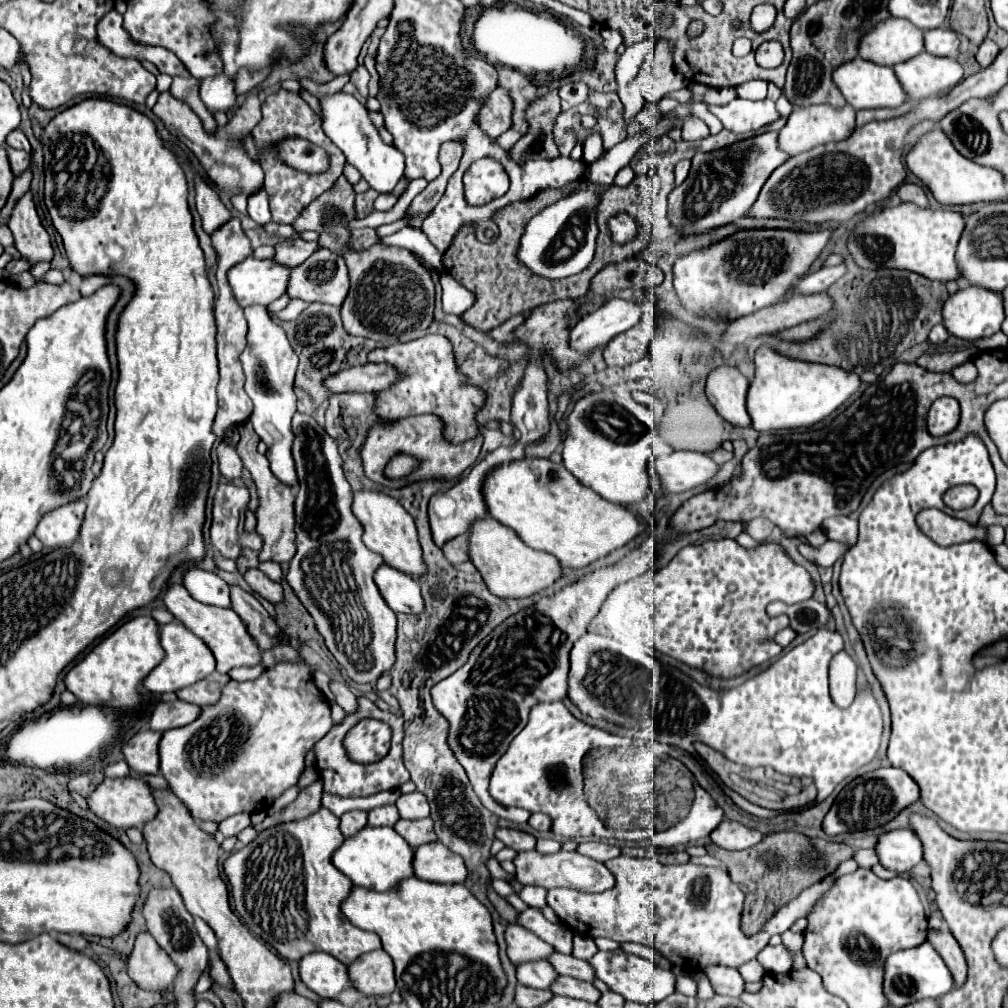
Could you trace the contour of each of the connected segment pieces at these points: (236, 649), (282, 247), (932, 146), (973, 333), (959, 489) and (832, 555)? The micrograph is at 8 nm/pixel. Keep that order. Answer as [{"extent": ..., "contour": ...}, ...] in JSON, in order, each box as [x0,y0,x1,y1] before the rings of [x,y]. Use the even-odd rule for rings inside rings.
[{"extent":[162,584,260,672],"contour":[[[172,584],[164,598],[162,598],[166,610],[184,624],[192,634],[196,634],[214,654],[216,658],[216,672],[230,672],[238,666],[256,666],[260,664],[260,648],[252,640],[252,636],[246,630],[246,624],[242,624],[240,616],[232,608],[218,608],[218,606],[206,606],[198,600],[194,600],[188,590],[182,584]]]},{"extent":[276,238,318,268],"contour":[[[288,238],[278,242],[276,246],[276,262],[288,268],[296,268],[300,266],[304,260],[308,260],[308,256],[312,256],[312,252],[316,252],[318,242],[304,242],[302,238]]]},{"extent":[906,128,1006,206],"contour":[[[940,128],[924,134],[906,154],[906,166],[908,170],[918,176],[924,186],[932,192],[932,196],[942,206],[954,206],[954,204],[974,204],[974,202],[1002,202],[1006,200],[1004,190],[1004,176],[996,172],[994,168],[986,168],[980,164],[974,164],[972,160],[964,158],[944,136]]]},{"extent":[942,286,1006,340],"contour":[[[966,286],[966,288],[960,288],[956,294],[952,294],[944,302],[942,318],[944,318],[942,324],[948,328],[948,332],[952,336],[962,338],[962,340],[978,340],[978,338],[1000,332],[1000,324],[1006,316],[1004,316],[1004,306],[1002,306],[1000,294],[980,288],[980,286]]]},{"extent":[944,486,978,510],"contour":[[[954,486],[944,494],[944,502],[954,510],[962,510],[962,508],[970,508],[976,502],[976,496],[978,490],[974,486]]]},{"extent":[798,540,846,568],"contour":[[[828,540],[828,542],[824,542],[820,548],[812,548],[810,544],[800,544],[800,546],[798,546],[798,552],[800,552],[806,560],[814,562],[816,566],[830,568],[840,556],[844,556],[846,546],[840,544],[840,542]]]}]

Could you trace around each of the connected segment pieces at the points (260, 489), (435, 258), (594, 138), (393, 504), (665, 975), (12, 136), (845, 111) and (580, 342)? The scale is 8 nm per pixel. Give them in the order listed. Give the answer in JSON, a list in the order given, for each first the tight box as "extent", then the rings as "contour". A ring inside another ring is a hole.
[{"extent":[236,422,296,562],"contour":[[[250,422],[240,424],[238,426],[238,434],[240,434],[240,442],[236,444],[236,452],[244,462],[244,468],[252,474],[252,482],[256,484],[256,492],[258,492],[258,508],[256,508],[256,532],[262,538],[262,550],[258,554],[260,562],[272,560],[272,562],[290,562],[296,554],[296,544],[294,544],[294,492],[292,488],[284,486],[282,482],[278,482],[272,472],[270,472],[270,464],[268,458],[258,454],[256,444],[258,444],[258,436],[252,428]]]},{"extent":[382,228,444,272],"contour":[[[402,228],[400,232],[392,234],[392,236],[386,236],[382,238],[384,244],[388,246],[400,246],[400,248],[406,248],[410,252],[414,252],[416,256],[424,258],[430,266],[434,266],[438,272],[444,272],[444,264],[442,264],[442,254],[434,248],[434,244],[426,238],[426,234],[422,230],[416,230],[416,228]]]},{"extent":[584,134,602,166],"contour":[[[598,134],[588,136],[588,140],[584,142],[584,162],[590,166],[594,164],[598,158],[602,156],[602,140]]]},{"extent":[352,490,426,578],"contour":[[[358,490],[352,494],[352,512],[360,520],[364,528],[364,544],[378,552],[386,564],[398,568],[412,578],[418,578],[426,572],[426,564],[422,560],[422,548],[418,544],[418,534],[414,526],[414,518],[400,506],[400,502],[388,494],[372,492],[372,490]]]},{"extent":[588,948,676,1004],"contour":[[[620,948],[612,950],[612,952],[596,952],[588,964],[592,964],[596,978],[600,978],[610,990],[622,994],[626,1000],[632,1002],[640,1002],[640,1004],[650,1004],[650,1002],[660,1002],[666,996],[670,996],[674,992],[676,986],[676,978],[670,970],[662,969],[640,956],[634,954],[626,954]]]},{"extent":[6,128,32,152],"contour":[[[16,128],[16,132],[10,132],[10,134],[8,134],[6,144],[8,144],[8,146],[12,146],[12,148],[18,148],[18,150],[26,150],[26,152],[30,152],[30,150],[32,150],[32,148],[30,148],[28,138],[24,136],[24,132],[22,132],[20,128]]]},{"extent":[778,104,856,158],"contour":[[[846,104],[842,110],[836,110],[832,106],[808,106],[808,108],[796,108],[790,116],[786,126],[778,134],[778,146],[782,152],[786,152],[790,158],[812,150],[814,146],[846,140],[856,128],[856,112],[850,104]]]},{"extent":[570,298,642,352],"contour":[[[610,298],[598,310],[586,314],[570,330],[570,346],[576,352],[592,352],[608,344],[620,332],[632,328],[642,314],[642,306],[622,298]]]}]

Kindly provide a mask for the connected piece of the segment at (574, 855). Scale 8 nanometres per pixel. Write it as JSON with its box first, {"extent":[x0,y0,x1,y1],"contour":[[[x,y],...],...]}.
{"extent":[512,850,614,892],"contour":[[[536,850],[518,852],[512,862],[516,866],[516,880],[520,884],[542,886],[546,890],[556,888],[556,886],[568,886],[580,892],[604,892],[614,886],[614,876],[602,862],[580,856],[578,852],[562,852],[562,850],[556,854],[540,854]]]}

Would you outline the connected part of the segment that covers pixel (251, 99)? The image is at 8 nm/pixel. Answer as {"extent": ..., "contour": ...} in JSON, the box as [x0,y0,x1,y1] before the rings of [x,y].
{"extent":[154,92,264,196],"contour":[[[170,92],[160,94],[158,104],[154,106],[154,114],[164,122],[166,130],[178,138],[202,164],[206,170],[206,176],[210,182],[214,182],[218,188],[228,192],[230,196],[234,194],[246,194],[252,196],[252,192],[258,192],[264,188],[264,172],[258,162],[250,160],[244,156],[242,144],[236,144],[236,140],[242,140],[244,134],[248,134],[258,122],[260,122],[260,100],[256,94],[250,94],[242,106],[236,108],[232,118],[228,120],[226,126],[218,126],[214,132],[206,132],[202,126],[202,120],[188,108],[188,104],[176,100]]]}

